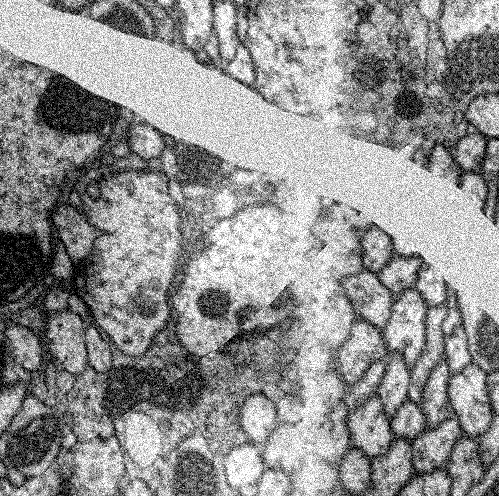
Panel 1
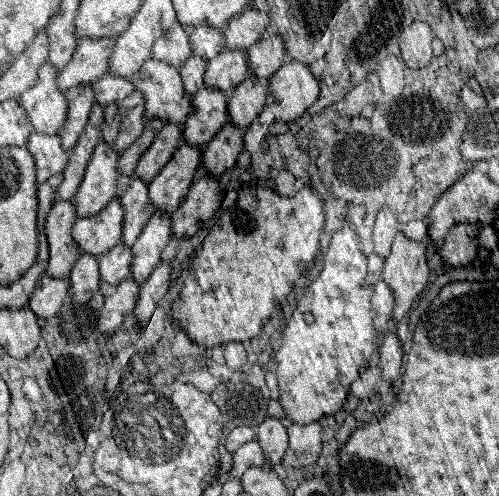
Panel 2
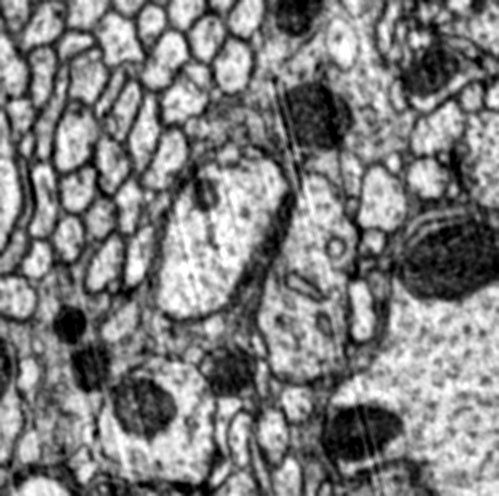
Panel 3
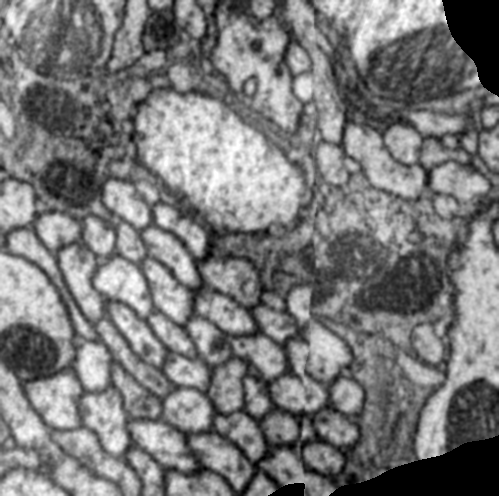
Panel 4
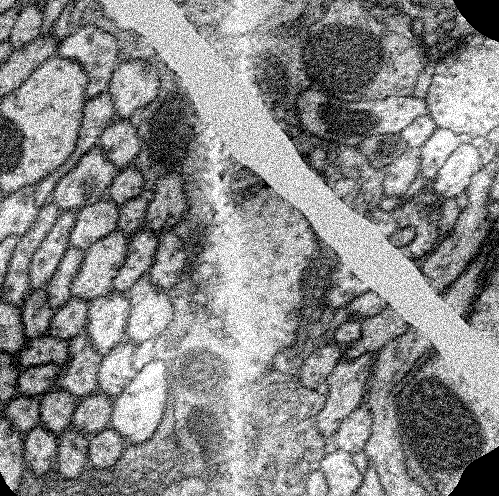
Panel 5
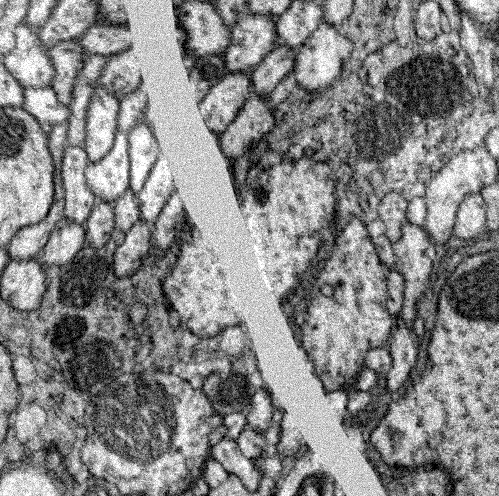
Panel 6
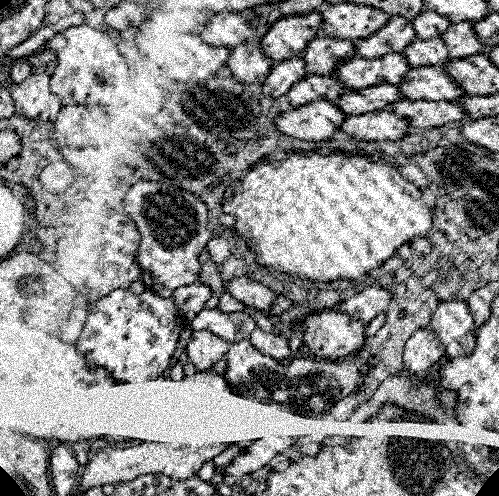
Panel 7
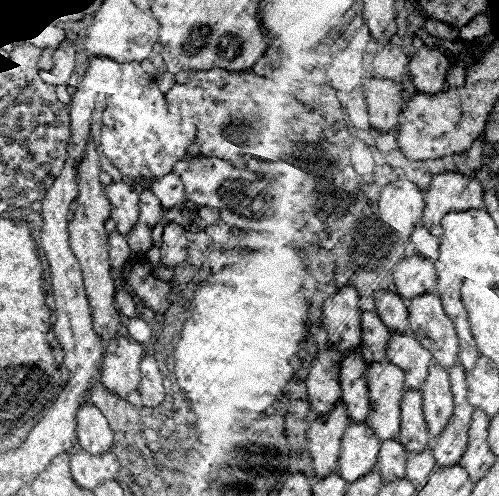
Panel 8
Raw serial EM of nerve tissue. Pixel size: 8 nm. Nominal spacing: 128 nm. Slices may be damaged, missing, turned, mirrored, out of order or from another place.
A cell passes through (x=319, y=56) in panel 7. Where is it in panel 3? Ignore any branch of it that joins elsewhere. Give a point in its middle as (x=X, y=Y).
(x=78, y=190)

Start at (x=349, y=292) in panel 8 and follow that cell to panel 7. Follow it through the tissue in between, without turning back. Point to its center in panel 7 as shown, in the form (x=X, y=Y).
(x=316, y=122)

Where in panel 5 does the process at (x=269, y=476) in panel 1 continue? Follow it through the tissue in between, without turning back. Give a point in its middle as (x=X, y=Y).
(x=73, y=452)

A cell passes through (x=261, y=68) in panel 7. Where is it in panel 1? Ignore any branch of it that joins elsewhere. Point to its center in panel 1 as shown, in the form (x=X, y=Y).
(x=468, y=154)

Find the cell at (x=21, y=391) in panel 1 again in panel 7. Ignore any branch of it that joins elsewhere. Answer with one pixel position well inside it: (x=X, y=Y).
(x=332, y=335)

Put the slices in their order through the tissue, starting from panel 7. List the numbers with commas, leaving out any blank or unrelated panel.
7, 8, 5, 4, 6, 2, 3, 1

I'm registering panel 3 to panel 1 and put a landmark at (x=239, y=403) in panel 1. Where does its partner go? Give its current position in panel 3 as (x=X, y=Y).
(x=239, y=92)

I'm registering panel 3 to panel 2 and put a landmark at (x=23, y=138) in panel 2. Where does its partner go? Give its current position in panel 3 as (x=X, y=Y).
(x=1, y=91)

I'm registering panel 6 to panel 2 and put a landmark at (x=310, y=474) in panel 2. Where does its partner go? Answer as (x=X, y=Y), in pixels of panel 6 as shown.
(x=299, y=463)

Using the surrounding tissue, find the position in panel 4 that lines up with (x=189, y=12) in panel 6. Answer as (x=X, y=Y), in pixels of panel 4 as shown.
(x=205, y=398)

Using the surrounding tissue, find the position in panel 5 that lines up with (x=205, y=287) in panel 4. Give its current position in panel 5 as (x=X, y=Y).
(x=127, y=278)

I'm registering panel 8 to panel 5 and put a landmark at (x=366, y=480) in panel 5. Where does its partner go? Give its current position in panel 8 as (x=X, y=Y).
(x=61, y=471)

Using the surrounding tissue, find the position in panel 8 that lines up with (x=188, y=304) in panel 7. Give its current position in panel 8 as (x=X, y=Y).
(x=163, y=196)

